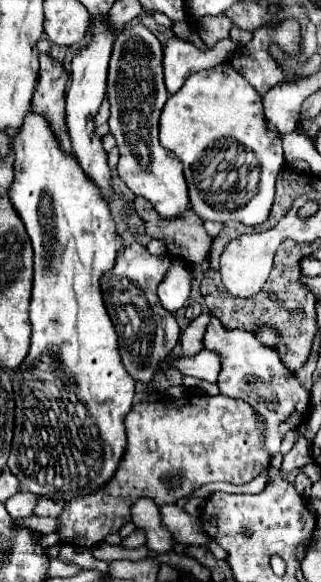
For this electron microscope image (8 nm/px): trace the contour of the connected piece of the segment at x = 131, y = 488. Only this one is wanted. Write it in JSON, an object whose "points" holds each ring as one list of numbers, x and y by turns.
{"points":[[188,393,182,399,136,403,132,411,126,415,128,447,116,475,112,477,112,481,106,483,106,487,98,489,98,493,90,497,74,499,64,505,64,511,58,517,62,541,86,549,94,547,106,535,118,533,120,527,130,521,130,507,140,497,148,497,158,507,162,507,166,503,176,503,178,499,188,497,206,483,226,481,226,483,242,485,256,479,266,471,270,461,270,453,262,445,264,429,266,429,264,421,256,415,254,407,250,407,242,399,230,399,224,395,208,397,208,395]]}

